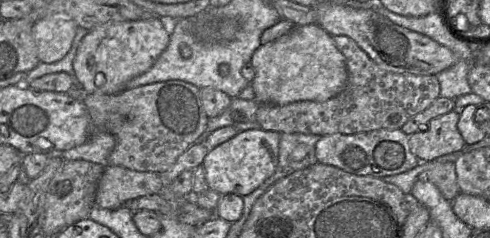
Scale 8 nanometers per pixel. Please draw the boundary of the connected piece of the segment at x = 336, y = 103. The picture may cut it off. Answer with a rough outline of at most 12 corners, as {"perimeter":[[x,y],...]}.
{"perimeter":[[333,36],[348,81],[337,96],[260,104],[265,131],[395,130],[440,97],[436,75],[379,67]]}

